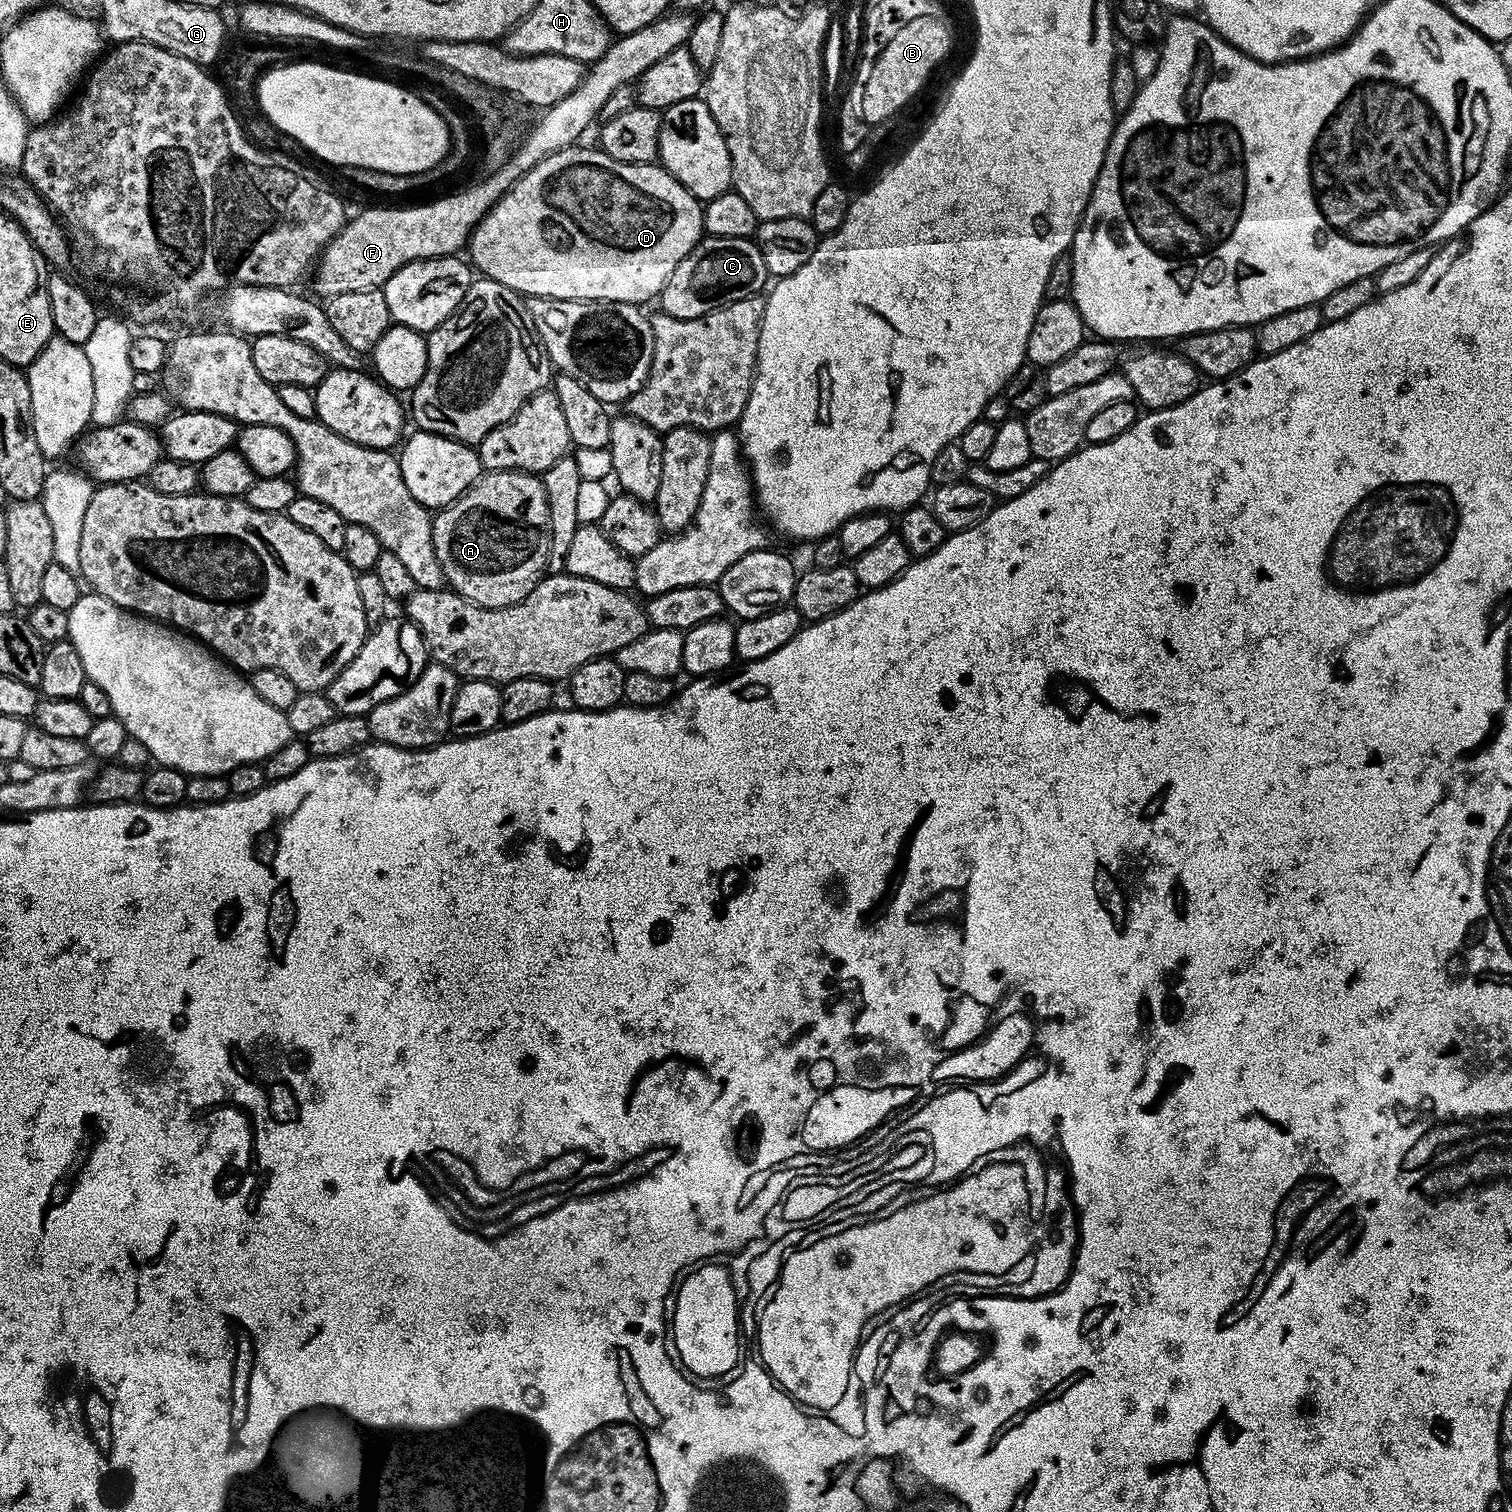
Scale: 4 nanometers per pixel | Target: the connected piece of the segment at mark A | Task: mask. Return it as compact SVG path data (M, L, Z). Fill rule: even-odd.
M488 472L481 475L480 479L468 491L462 493L454 503L447 508L439 509L432 521L432 537L434 538L434 554L438 554L438 562L442 566L445 585L459 596L465 596L483 608L505 608L511 604L522 602L530 590L545 575L548 567L548 547L550 546L550 510L546 506L546 490L543 479L531 472Z

